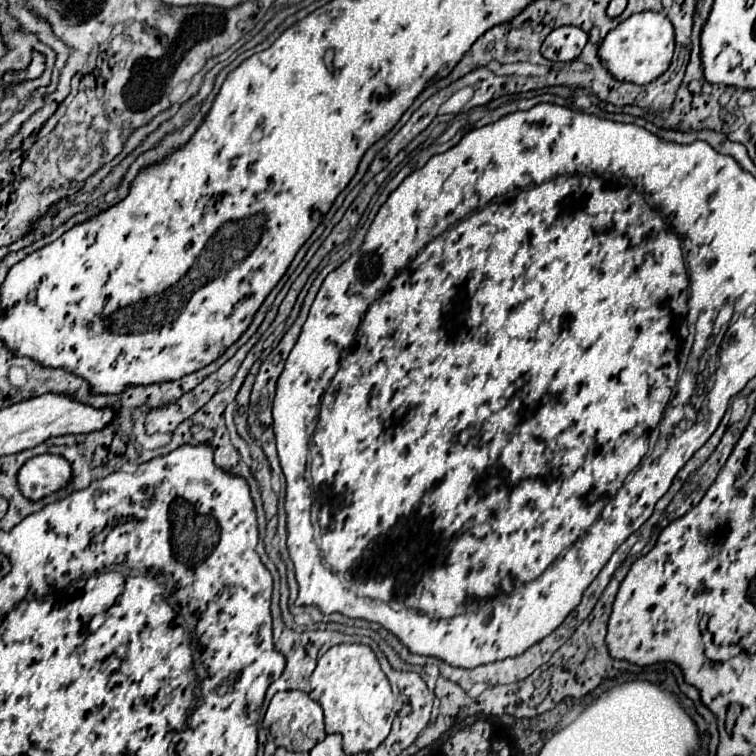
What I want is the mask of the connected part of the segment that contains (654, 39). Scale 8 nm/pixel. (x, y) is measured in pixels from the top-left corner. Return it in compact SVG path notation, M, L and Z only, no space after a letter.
M644 10L632 14L624 22L620 22L608 36L602 40L598 48L598 56L608 72L620 82L634 82L634 84L648 84L656 76L668 70L674 52L674 28L670 20L662 12Z

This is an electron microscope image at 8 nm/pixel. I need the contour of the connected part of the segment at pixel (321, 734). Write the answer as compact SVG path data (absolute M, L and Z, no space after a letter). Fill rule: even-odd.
M300 690L278 692L272 698L266 718L264 718L264 728L268 730L268 740L272 740L276 746L284 746L286 750L292 750L292 752L308 752L326 738L324 714L322 714L320 704L316 704L306 692L300 692Z

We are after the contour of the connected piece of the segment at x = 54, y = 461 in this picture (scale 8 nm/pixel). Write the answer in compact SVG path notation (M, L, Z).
M40 454L30 458L18 470L18 488L28 500L40 500L48 494L54 494L62 486L68 484L72 476L72 468L62 456Z

